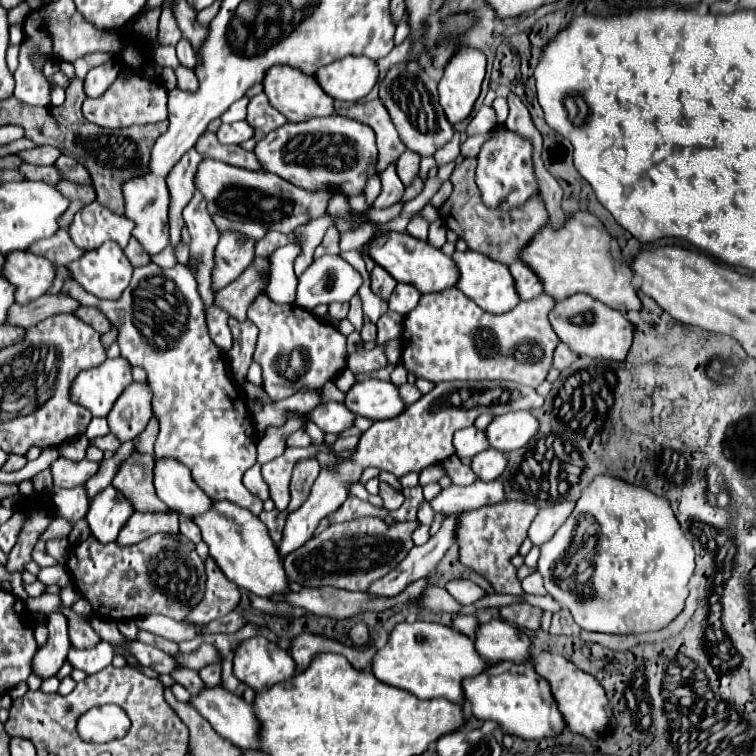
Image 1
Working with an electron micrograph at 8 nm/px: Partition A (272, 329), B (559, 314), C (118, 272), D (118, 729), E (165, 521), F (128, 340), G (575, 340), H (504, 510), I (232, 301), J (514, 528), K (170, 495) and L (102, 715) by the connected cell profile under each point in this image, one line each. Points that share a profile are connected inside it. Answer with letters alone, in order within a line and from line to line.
A
B G
C
D L
E
F
H J
I
K

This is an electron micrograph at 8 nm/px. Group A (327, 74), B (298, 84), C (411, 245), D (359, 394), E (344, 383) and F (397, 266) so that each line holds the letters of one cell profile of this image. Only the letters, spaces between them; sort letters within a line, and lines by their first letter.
A
B
C F
D
E

